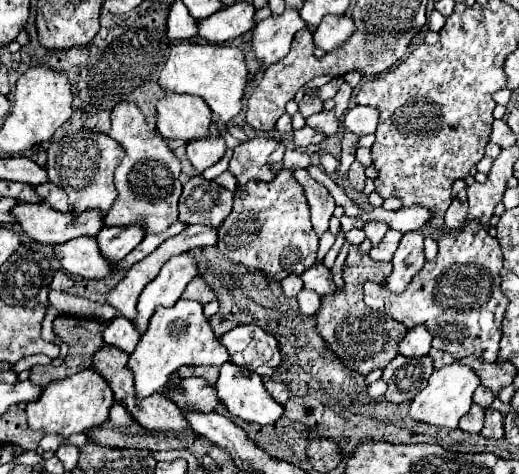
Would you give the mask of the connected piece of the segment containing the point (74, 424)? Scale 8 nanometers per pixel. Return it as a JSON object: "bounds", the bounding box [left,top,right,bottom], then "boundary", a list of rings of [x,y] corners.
{"bounds":[26,369,114,437],"boundary":[[[80,369],[78,373],[48,383],[36,401],[26,405],[28,425],[30,429],[42,429],[44,433],[60,433],[70,437],[74,433],[82,433],[88,427],[102,425],[108,419],[110,407],[114,405],[112,389],[106,379],[94,369]]]}

